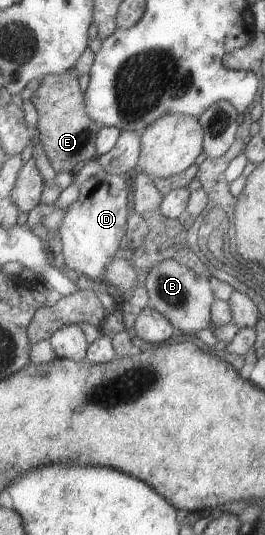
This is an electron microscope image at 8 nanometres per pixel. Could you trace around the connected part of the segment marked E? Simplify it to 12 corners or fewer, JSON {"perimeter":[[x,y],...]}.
{"perimeter":[[80,70],[32,96],[41,144],[72,175],[100,156]]}

